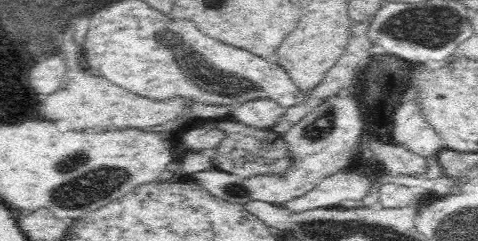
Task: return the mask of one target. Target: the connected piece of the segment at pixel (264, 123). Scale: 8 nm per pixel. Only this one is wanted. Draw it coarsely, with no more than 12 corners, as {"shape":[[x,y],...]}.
{"shape":[[272,99],[232,108],[231,119],[258,129],[277,123],[285,110]]}

